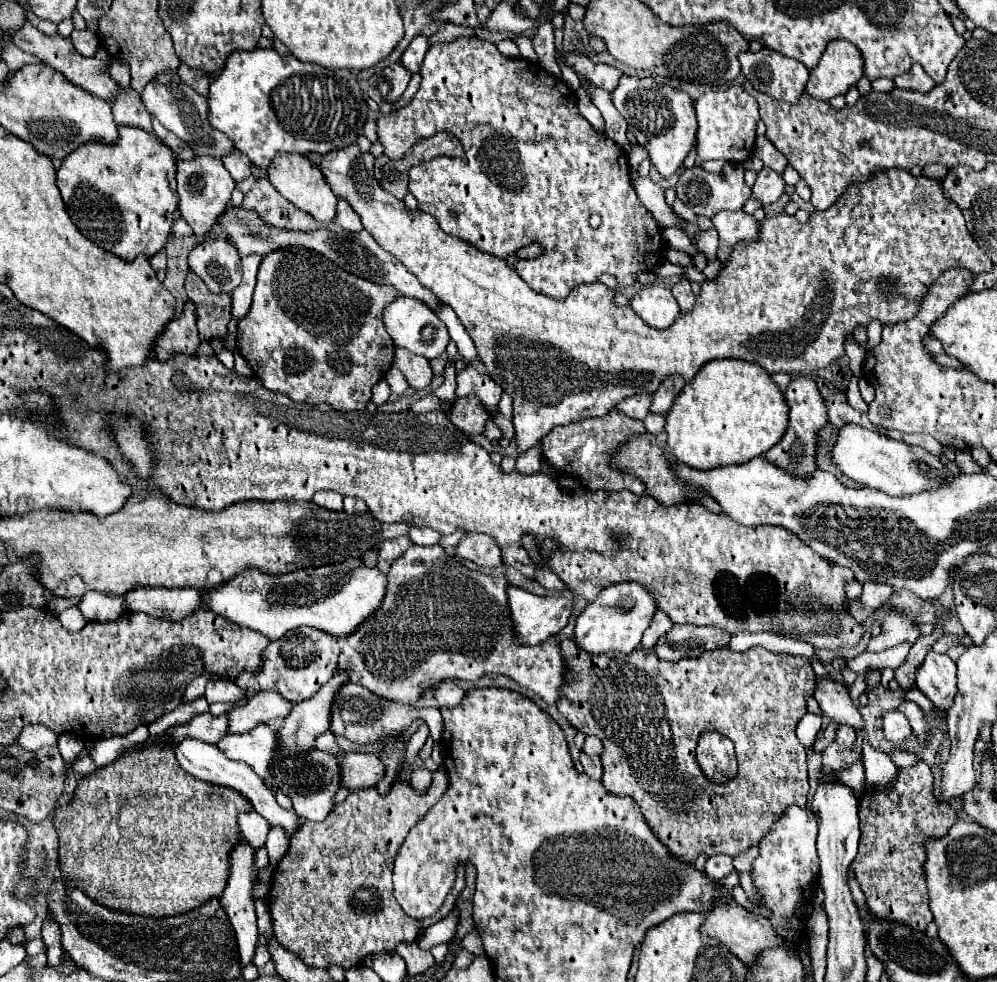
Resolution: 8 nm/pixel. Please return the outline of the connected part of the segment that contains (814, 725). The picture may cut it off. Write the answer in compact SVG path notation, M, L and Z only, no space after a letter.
M807 713L799 723L797 723L797 739L801 745L811 747L815 743L815 737L821 729L821 715Z

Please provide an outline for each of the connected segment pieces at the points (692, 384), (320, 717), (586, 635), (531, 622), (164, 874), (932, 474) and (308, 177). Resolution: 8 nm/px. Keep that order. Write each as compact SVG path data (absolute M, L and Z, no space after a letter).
M739 359L709 361L701 367L697 377L689 381L685 389L681 389L681 397L673 401L673 409L669 409L669 413L665 415L667 449L677 461L701 471L739 465L757 455L763 455L779 441L779 437L787 429L787 413L789 409L783 399L783 393L771 381L771 375L765 373L765 369Z
M337 671L335 677L311 699L293 705L283 727L277 731L281 757L295 755L297 751L309 753L315 749L317 735L329 731L329 711L337 689L347 681L345 673Z
M615 583L605 587L599 597L585 607L585 611L577 617L575 623L575 643L579 649L601 655L609 651L617 653L631 653L645 633L645 629L651 623L651 617L655 613L655 603L639 583Z
M515 587L507 589L507 597L509 597L509 611L511 611L511 621L513 621L513 631L515 631L517 643L531 645L531 647L541 645L551 635L561 633L561 629L567 625L571 605L573 605L571 599L561 597L561 595L539 597L539 595L533 595L533 593L527 593L523 589L515 589Z
M155 739L153 745L149 745L147 749L125 753L117 761L113 761L113 763L101 767L101 769L95 769L91 775L83 777L81 783L77 785L77 789L75 789L73 801L55 811L53 825L55 825L57 835L59 835L59 869L61 869L65 887L81 889L91 901L97 901L99 905L105 905L107 909L117 909L117 911L123 911L123 913L145 915L145 917L155 917L155 919L189 913L189 911L201 907L205 901L209 901L213 897L219 897L223 893L225 881L229 877L227 855L229 855L229 849L239 839L237 815L241 811L249 811L249 809L251 809L249 801L245 801L245 797L239 797L237 791L225 789L225 787L217 787L217 785L209 785L209 783L199 781L199 779L191 777L189 773L185 773L177 765L173 749L171 747L159 747L159 739Z
M847 423L839 429L837 439L831 447L831 461L843 475L853 479L861 487L877 489L893 497L937 489L953 479L939 457L925 453L921 447L911 447L903 441L889 439L885 435L879 435L877 431L869 431L853 423Z
M277 153L277 157L269 165L269 181L275 185L275 189L285 195L297 209L307 211L313 215L317 221L327 223L335 219L335 207L337 207L337 197L329 189L329 183L325 181L319 165L311 163L307 155L297 155L297 153Z

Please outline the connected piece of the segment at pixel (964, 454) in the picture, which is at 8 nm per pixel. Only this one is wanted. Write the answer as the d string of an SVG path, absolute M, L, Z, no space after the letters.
M957 451L957 457L955 457L955 463L959 465L959 469L963 471L963 473L977 473L977 471L981 471L979 469L979 465L973 461L973 457L971 457L971 451Z

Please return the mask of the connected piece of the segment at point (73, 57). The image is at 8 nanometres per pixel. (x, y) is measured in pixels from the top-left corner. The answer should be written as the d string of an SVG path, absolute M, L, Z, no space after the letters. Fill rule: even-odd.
M25 21L25 25L13 35L13 43L17 47L21 47L23 51L35 55L43 65L49 65L53 69L57 69L59 73L63 73L67 77L67 81L71 81L73 85L89 91L91 95L95 97L101 97L105 101L111 101L113 103L113 93L117 93L117 89L121 89L117 85L117 81L111 79L109 73L101 73L101 61L111 61L109 53L105 53L105 47L99 45L95 55L93 57L83 57L71 43L69 37L61 37L61 35L53 35L53 37L47 37L43 35L39 29L35 29L29 21Z

